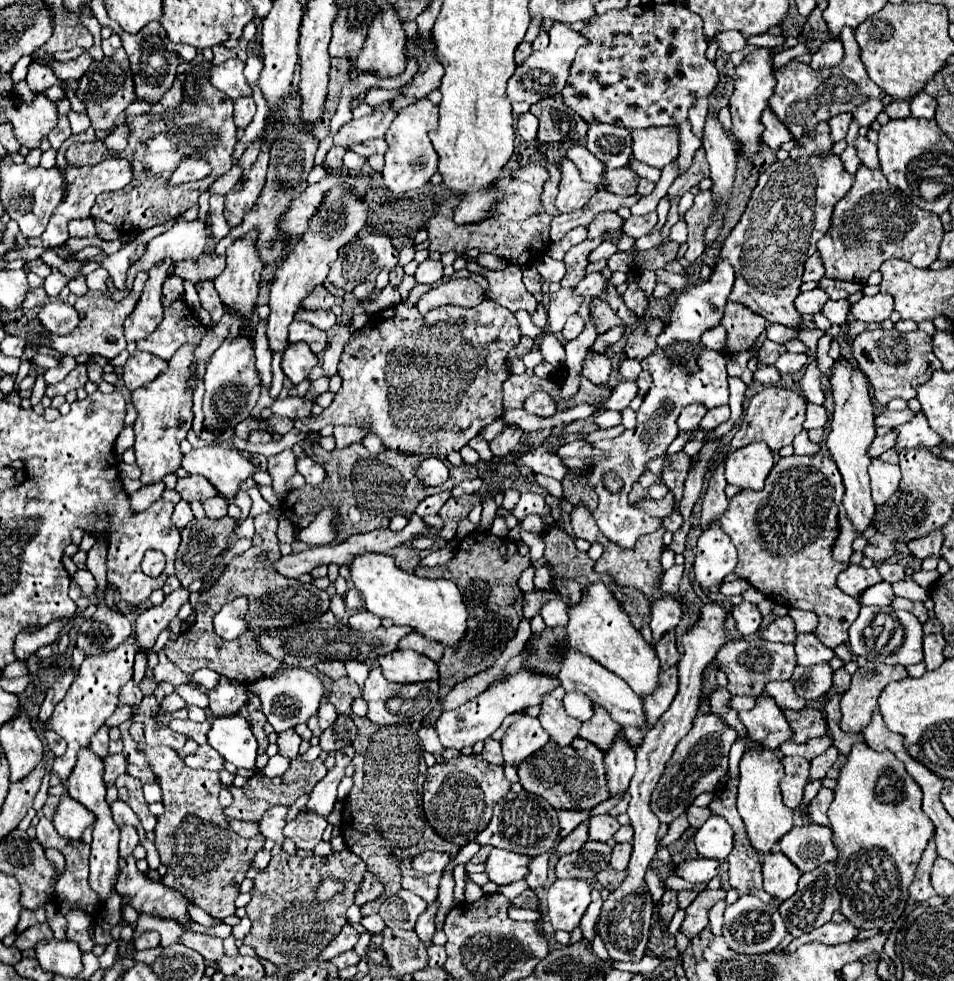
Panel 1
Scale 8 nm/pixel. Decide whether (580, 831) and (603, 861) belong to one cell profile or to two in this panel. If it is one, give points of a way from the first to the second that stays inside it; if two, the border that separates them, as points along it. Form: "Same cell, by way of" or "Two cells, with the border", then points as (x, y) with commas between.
Two cells, with the border (561, 857), (572, 854), (577, 850), (580, 850), (590, 839)

